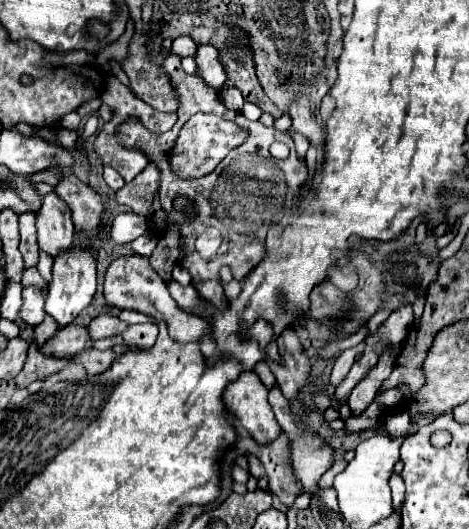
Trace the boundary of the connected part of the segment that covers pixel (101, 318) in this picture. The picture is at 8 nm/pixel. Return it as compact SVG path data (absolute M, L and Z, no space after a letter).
M99 314L97 318L91 320L89 324L89 334L91 340L99 340L99 338L111 338L121 334L129 324L123 322L121 318L113 316L113 314Z

